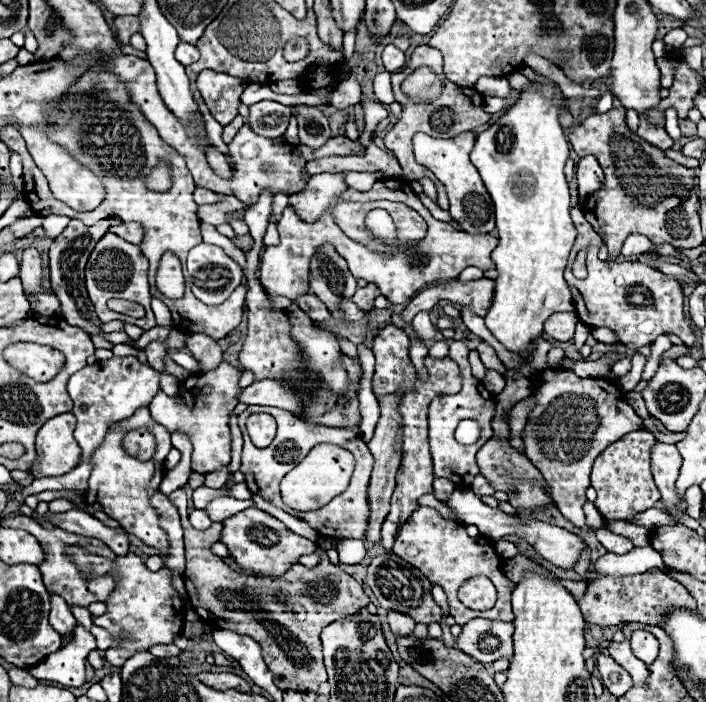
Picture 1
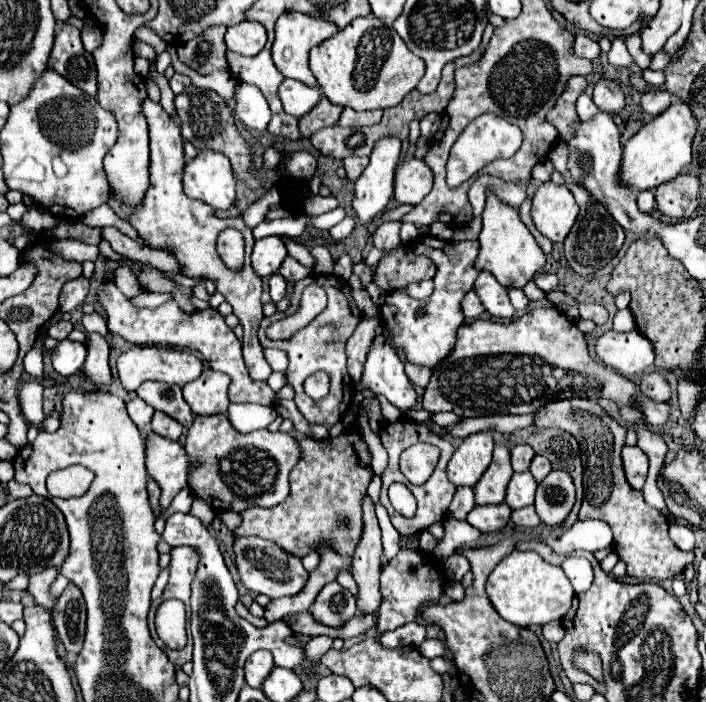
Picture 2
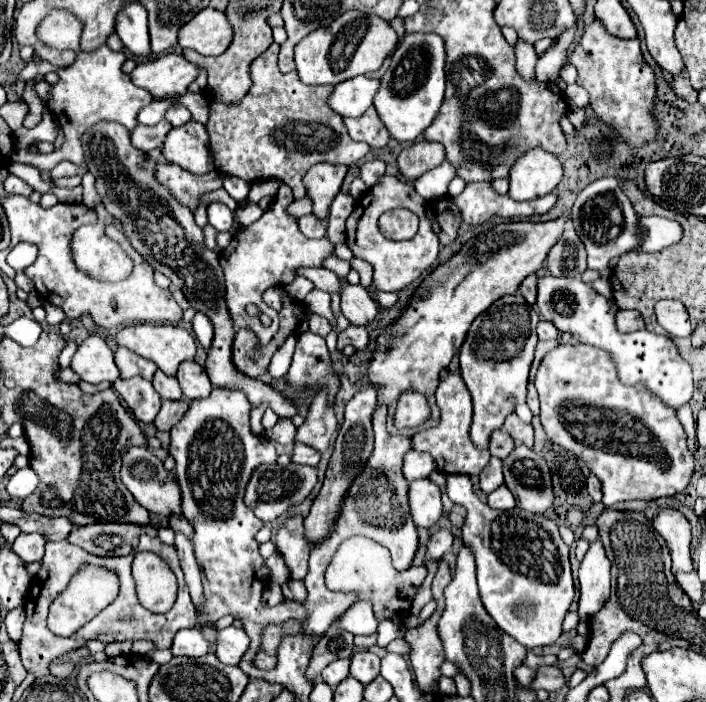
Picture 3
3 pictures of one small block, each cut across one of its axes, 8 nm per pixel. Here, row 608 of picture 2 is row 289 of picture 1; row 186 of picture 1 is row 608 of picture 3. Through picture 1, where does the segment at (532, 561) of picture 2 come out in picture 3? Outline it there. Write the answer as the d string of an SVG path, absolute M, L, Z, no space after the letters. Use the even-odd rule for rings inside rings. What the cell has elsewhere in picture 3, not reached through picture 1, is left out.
M446 474L446 494L454 504L468 510L462 526L464 544L474 552L480 596L498 628L526 648L554 644L562 634L562 620L574 600L568 546L560 538L556 522L520 508L490 508L474 494L468 476ZM496 552L502 552L502 558Z

